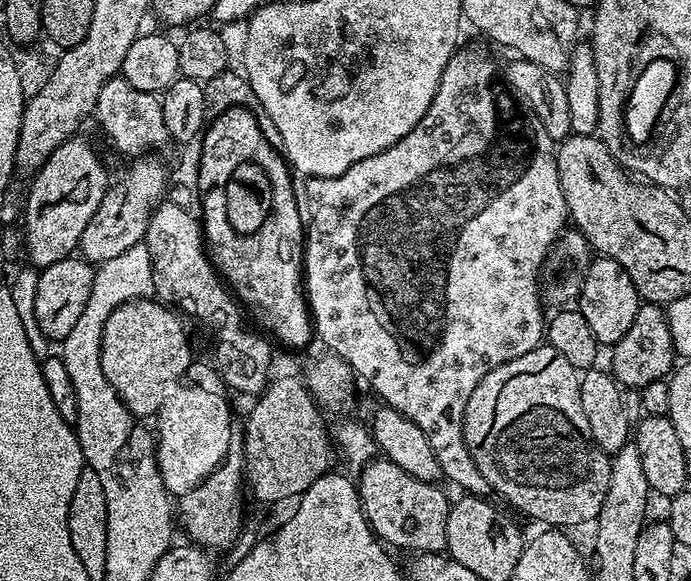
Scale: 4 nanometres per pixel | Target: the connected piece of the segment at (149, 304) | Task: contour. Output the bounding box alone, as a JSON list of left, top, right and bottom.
[100,298,232,498]

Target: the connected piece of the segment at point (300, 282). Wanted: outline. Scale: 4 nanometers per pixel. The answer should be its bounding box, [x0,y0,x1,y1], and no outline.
[202,189,314,348]

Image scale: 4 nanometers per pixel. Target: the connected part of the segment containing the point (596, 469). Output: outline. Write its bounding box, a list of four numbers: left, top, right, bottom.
[464,342,612,530]

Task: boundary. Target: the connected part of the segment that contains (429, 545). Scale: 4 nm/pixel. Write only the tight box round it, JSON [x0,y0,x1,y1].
[359,458,450,553]

